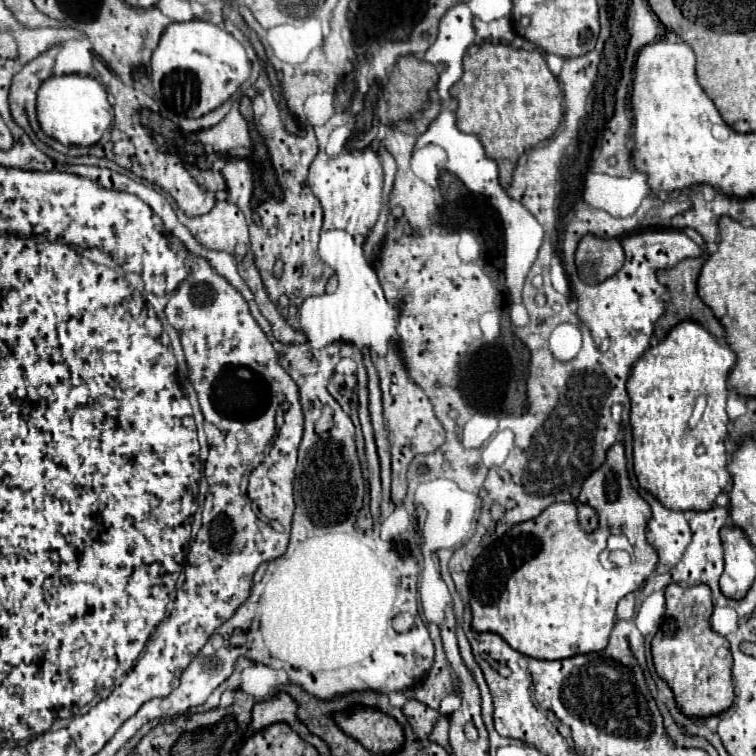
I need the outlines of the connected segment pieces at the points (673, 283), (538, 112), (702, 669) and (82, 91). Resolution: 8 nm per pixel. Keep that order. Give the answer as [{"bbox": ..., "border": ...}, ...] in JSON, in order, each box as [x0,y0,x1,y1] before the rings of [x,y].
[{"bbox":[655,256,725,340],"border":[[[703,256],[701,258],[685,258],[681,260],[677,266],[673,266],[671,270],[667,270],[667,274],[663,274],[661,278],[661,284],[667,286],[669,294],[671,294],[671,300],[667,304],[667,310],[665,314],[657,320],[655,324],[655,336],[659,340],[663,340],[667,336],[667,332],[677,324],[677,322],[683,322],[683,320],[695,320],[699,322],[701,326],[705,326],[717,340],[725,336],[725,328],[721,326],[721,322],[715,318],[713,310],[709,306],[705,306],[705,302],[697,296],[697,278],[699,278],[699,272],[701,272],[701,266],[703,266]]]},{"bbox":[451,44,563,188],"border":[[[479,44],[471,46],[463,58],[463,76],[461,80],[451,88],[451,96],[457,100],[457,128],[465,134],[475,134],[483,148],[485,156],[497,162],[499,168],[499,182],[503,188],[511,184],[511,174],[517,166],[517,160],[521,154],[531,150],[533,146],[549,140],[555,130],[561,124],[563,108],[561,108],[561,90],[557,78],[547,68],[545,58],[537,52],[525,52],[515,50],[509,44]]]},{"bbox":[651,584,733,716],"border":[[[669,584],[665,588],[667,610],[661,630],[651,642],[651,654],[657,674],[671,686],[677,706],[687,716],[711,716],[727,710],[733,704],[733,658],[729,642],[711,628],[713,598],[707,584],[679,586]]]},{"bbox":[37,76,113,146],"border":[[[51,76],[37,92],[37,118],[43,132],[65,146],[93,146],[113,124],[107,90],[93,76]]]}]

